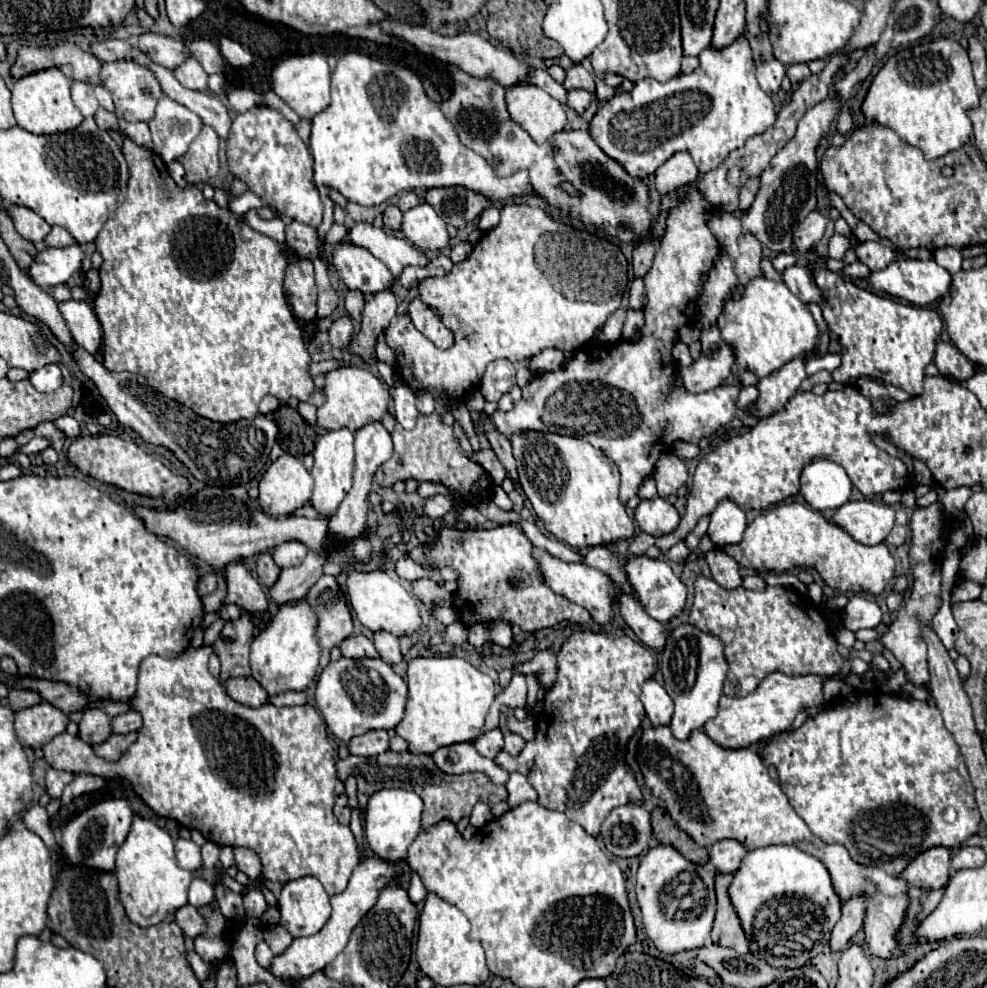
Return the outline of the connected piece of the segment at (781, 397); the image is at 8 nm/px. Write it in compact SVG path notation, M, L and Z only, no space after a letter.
M791 359L785 367L781 367L781 371L773 371L773 375L761 379L757 385L759 399L753 415L769 417L771 413L783 409L805 377L805 359Z

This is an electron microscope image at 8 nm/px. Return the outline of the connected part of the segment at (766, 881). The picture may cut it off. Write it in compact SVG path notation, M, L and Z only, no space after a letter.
M791 845L749 851L735 873L729 897L739 913L751 953L773 967L795 969L805 965L829 943L831 929L841 917L841 899L827 867Z

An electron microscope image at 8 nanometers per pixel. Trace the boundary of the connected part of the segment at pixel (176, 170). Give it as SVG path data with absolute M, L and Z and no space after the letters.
M173 161L173 163L169 165L169 175L175 179L175 183L177 183L179 187L185 187L185 185L187 185L187 181L185 181L185 171L183 171L183 165L181 165L179 161Z

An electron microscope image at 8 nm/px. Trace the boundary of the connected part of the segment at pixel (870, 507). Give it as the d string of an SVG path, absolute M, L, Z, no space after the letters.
M847 501L829 519L843 531L847 531L861 545L883 543L895 523L895 511L885 503Z

